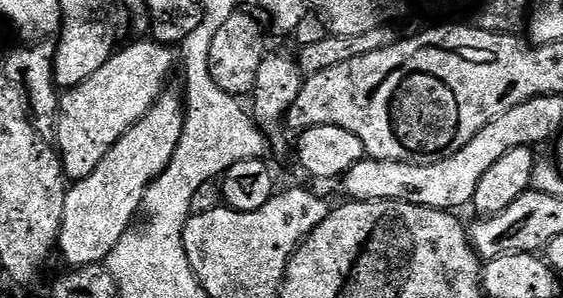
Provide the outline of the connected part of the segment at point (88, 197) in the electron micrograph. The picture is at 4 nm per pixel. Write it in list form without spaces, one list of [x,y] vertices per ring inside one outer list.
[[[172,91],[164,92],[144,117],[136,123],[101,159],[101,163],[87,177],[76,180],[67,190],[63,227],[59,232],[58,252],[68,261],[68,266],[97,265],[106,262],[121,239],[132,228],[135,212],[144,208],[146,189],[169,167],[183,134],[185,101]]]

